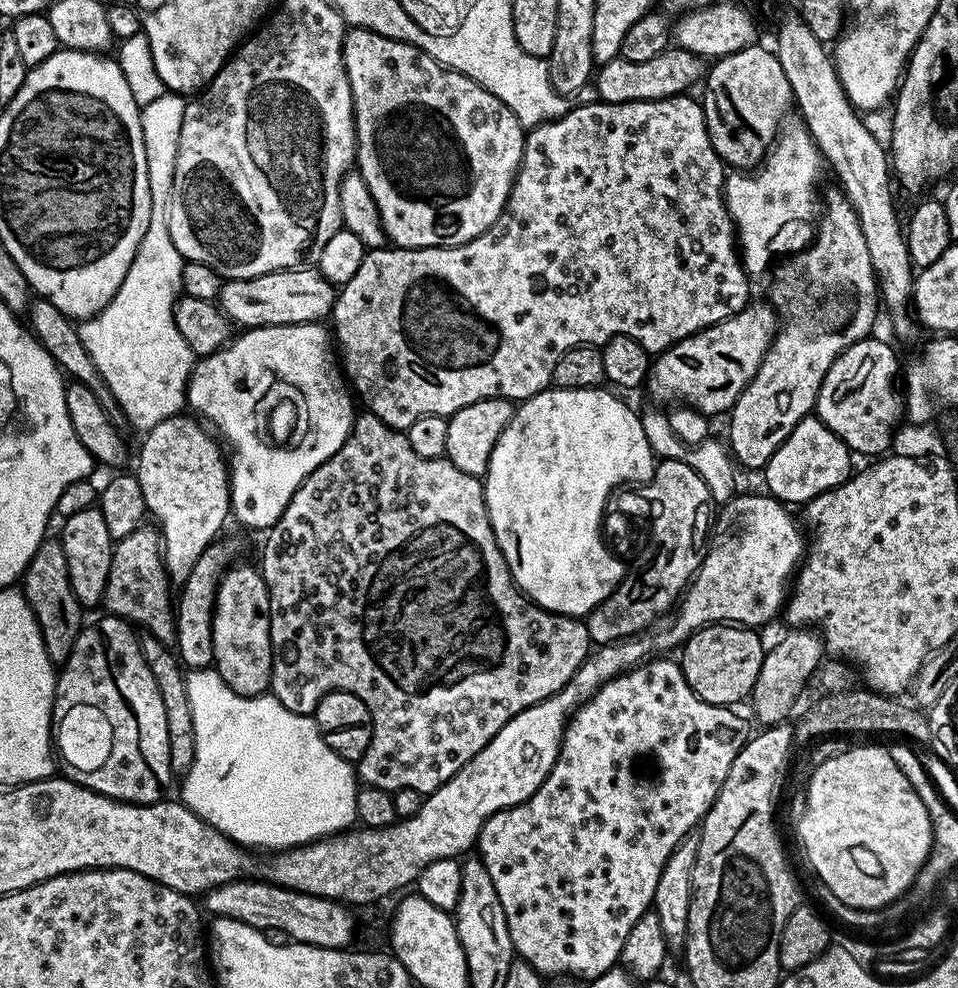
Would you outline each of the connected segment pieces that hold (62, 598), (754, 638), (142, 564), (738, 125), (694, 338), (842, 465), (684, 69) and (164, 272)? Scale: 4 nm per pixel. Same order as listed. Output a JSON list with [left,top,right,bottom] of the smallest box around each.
[[22,538,86,666],[678,624,766,706],[102,526,175,645],[703,43,794,170],[646,302,776,418],[762,414,854,506],[594,46,706,104],[78,90,198,432]]

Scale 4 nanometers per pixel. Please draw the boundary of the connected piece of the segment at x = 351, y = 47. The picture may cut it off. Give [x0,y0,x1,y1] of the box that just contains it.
[344,28,525,248]

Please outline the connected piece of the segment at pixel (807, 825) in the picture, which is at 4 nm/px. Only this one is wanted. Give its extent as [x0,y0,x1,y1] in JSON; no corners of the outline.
[800,744,932,912]

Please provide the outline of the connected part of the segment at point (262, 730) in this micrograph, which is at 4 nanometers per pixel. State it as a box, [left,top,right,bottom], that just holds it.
[180,667,358,850]

